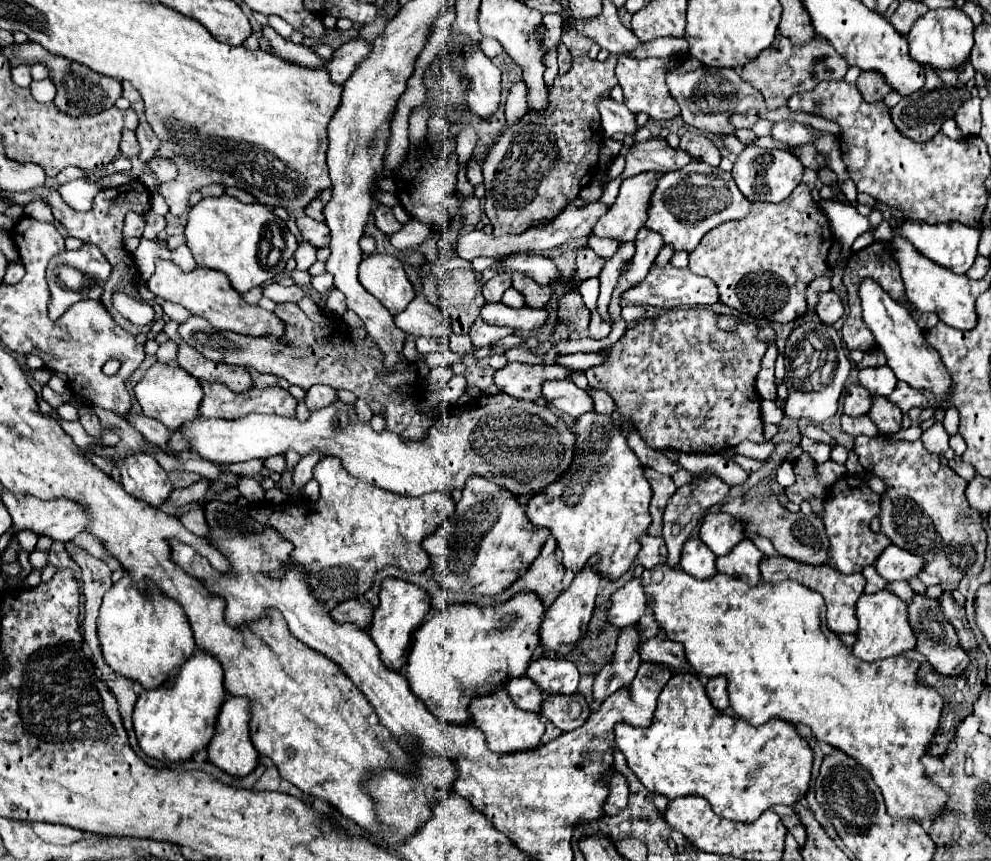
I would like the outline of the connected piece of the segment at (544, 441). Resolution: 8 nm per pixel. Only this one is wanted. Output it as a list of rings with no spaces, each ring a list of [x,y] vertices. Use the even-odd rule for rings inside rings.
[[[503,393],[475,397],[449,409],[437,417],[423,441],[407,441],[391,431],[377,433],[371,425],[359,423],[355,415],[349,417],[345,429],[333,427],[333,417],[341,411],[355,413],[353,405],[337,401],[313,411],[305,423],[299,423],[295,417],[285,419],[257,413],[233,421],[197,415],[195,421],[183,425],[179,431],[191,439],[191,449],[201,459],[219,465],[267,459],[271,455],[285,455],[287,451],[295,451],[301,457],[319,451],[321,455],[339,457],[349,475],[405,497],[419,497],[431,491],[453,493],[455,489],[463,489],[471,475],[481,475],[505,487],[515,497],[537,495],[563,477],[571,467],[575,451],[575,433],[559,415],[549,407],[539,407],[533,401],[513,401],[513,397],[505,397]],[[477,403],[483,403],[483,407],[477,407]]]

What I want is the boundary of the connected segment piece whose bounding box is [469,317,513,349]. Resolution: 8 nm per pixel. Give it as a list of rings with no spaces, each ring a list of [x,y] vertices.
[[[481,317],[475,319],[475,323],[471,325],[471,331],[469,331],[469,337],[473,341],[473,345],[477,349],[481,347],[495,347],[497,341],[501,341],[503,337],[507,335],[513,335],[513,329],[511,327],[497,327],[497,325],[489,325],[485,323]]]

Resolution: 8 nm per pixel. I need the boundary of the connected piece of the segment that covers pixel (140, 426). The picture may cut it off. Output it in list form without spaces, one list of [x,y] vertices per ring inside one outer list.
[[[131,413],[129,423],[131,423],[137,431],[141,431],[143,437],[145,437],[149,443],[161,447],[163,451],[167,449],[169,429],[165,429],[165,425],[161,425],[161,423],[155,421],[155,419],[149,419],[149,417],[143,415],[143,413],[141,413],[141,415],[133,415],[133,413]]]

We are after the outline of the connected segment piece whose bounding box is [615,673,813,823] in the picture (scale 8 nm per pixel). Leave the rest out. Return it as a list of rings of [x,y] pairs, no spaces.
[[[673,675],[657,699],[657,711],[649,727],[615,725],[615,743],[627,759],[629,769],[651,791],[677,799],[685,795],[699,795],[711,801],[713,811],[723,819],[753,823],[773,805],[795,805],[809,791],[813,751],[809,743],[797,733],[795,725],[773,719],[765,725],[753,727],[739,717],[729,717],[717,711],[695,675]]]

